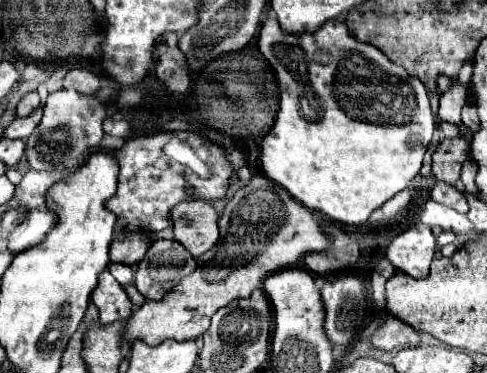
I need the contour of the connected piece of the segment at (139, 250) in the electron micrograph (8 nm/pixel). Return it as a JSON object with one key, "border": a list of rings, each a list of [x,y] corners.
{"border":[[[121,236],[121,238],[115,238],[111,242],[111,248],[109,248],[111,262],[133,266],[133,264],[137,264],[145,256],[145,252],[149,250],[149,244],[151,244],[149,240],[139,238],[139,236]]]}

